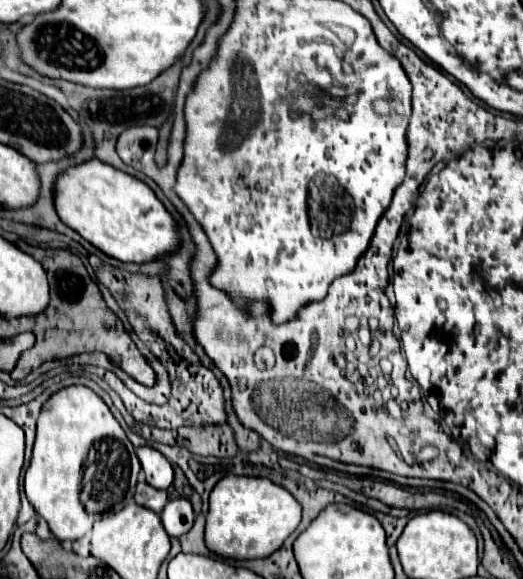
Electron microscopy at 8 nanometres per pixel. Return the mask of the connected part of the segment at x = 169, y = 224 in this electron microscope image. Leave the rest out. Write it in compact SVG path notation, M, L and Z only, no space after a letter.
M89 159L57 175L53 203L59 219L67 227L119 261L143 263L177 249L175 221L155 193L143 181L99 159Z

